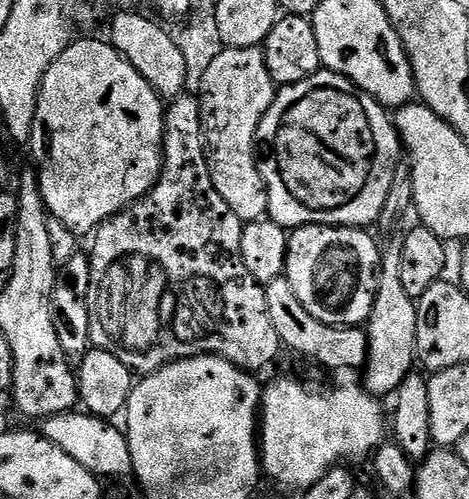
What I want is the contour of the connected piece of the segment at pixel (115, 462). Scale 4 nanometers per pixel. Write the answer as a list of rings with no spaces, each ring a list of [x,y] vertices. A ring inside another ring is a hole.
[[[72,409],[62,415],[50,415],[48,419],[42,420],[41,434],[44,439],[53,441],[57,449],[69,453],[69,457],[73,457],[77,465],[85,465],[85,469],[104,480],[119,479],[122,475],[132,474],[130,441],[120,428],[118,431],[111,423],[114,422],[92,415],[86,410]]]

